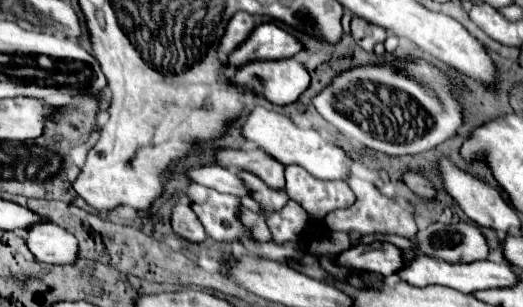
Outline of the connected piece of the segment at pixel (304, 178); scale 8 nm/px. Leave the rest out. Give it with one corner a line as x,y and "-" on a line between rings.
294,164
284,168
286,194
296,200
310,216
324,218
336,208
350,208
356,202
354,192
344,180
318,180

